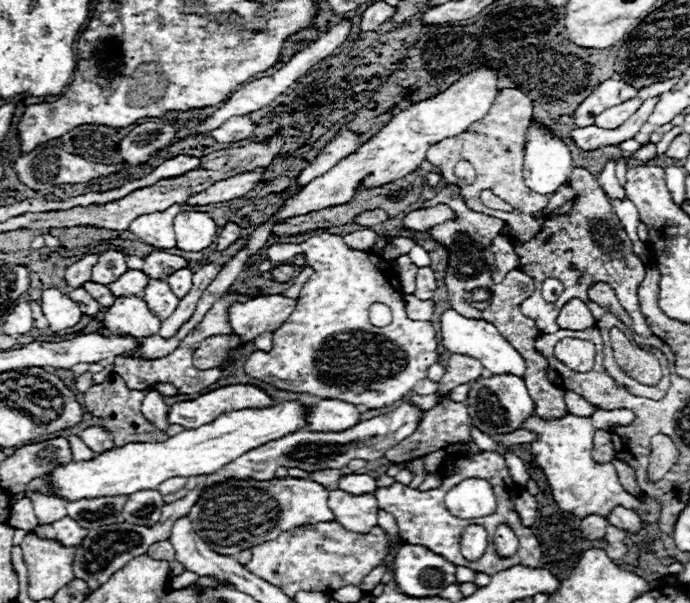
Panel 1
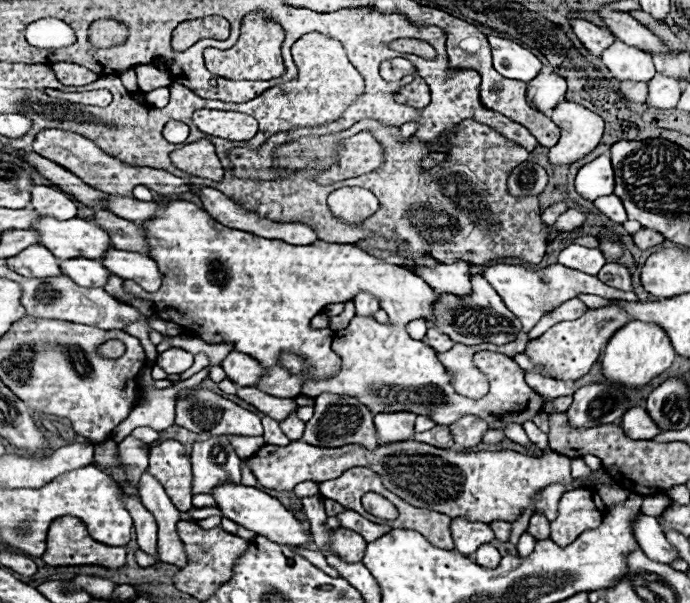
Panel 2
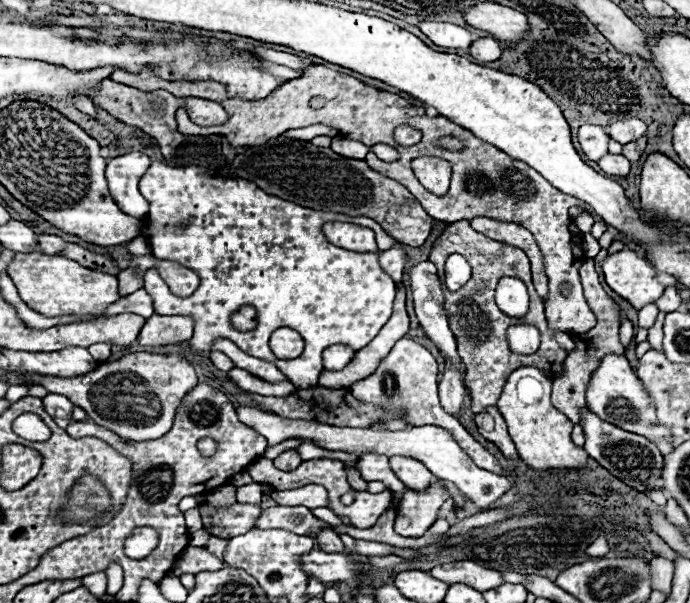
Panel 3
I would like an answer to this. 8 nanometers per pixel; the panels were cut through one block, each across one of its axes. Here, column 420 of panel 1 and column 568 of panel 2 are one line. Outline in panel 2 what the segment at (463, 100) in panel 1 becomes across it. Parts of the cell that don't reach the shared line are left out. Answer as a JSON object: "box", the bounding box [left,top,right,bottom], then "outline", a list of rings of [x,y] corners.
{"box":[548,100,604,166],"outline":[[[568,100],[558,102],[550,118],[562,130],[558,144],[550,148],[548,154],[552,164],[564,166],[584,158],[588,152],[592,152],[598,146],[602,138],[604,120],[576,102]]]}

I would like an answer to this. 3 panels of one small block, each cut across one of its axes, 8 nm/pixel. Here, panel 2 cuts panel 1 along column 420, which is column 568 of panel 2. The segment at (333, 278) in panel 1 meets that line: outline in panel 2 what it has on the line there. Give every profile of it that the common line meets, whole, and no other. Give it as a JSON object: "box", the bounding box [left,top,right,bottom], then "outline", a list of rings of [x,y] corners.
{"box":[526,306,628,380],"outline":[[[604,306],[598,310],[588,310],[578,320],[564,320],[554,324],[548,332],[540,338],[532,340],[526,348],[526,356],[534,362],[544,366],[552,378],[556,380],[578,380],[590,372],[592,364],[598,360],[604,344],[608,338],[628,322],[628,314],[620,306]]]}

